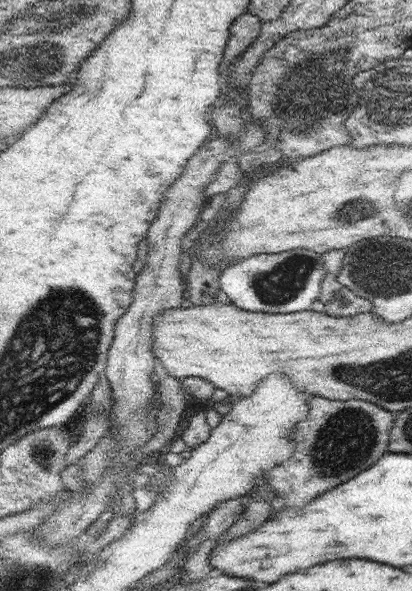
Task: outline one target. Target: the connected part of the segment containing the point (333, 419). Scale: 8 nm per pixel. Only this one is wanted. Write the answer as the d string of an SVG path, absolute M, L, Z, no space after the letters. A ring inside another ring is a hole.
M321 396L312 399L311 408L308 417L296 427L297 449L292 458L265 471L266 487L285 497L291 507L307 507L319 495L375 465L391 448L396 413L370 401L337 401ZM329 471L335 475L329 475Z

